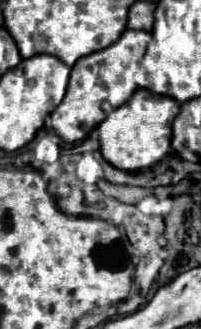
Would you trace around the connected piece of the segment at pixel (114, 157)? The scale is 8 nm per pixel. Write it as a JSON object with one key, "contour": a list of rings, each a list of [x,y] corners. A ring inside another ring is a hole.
{"contour":[[[137,89],[125,105],[111,111],[111,115],[97,127],[103,159],[121,171],[143,171],[159,163],[171,147],[171,123],[177,113],[179,103],[175,99]]]}

